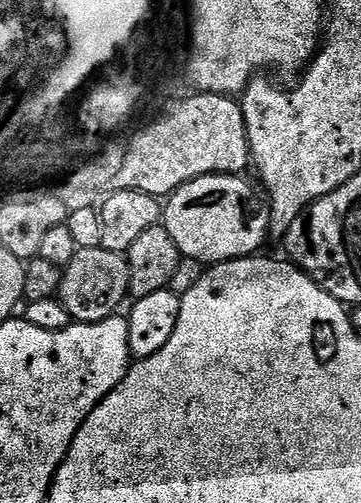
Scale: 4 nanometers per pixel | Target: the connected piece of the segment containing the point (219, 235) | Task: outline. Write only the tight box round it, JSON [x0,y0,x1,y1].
[164,173,270,267]

